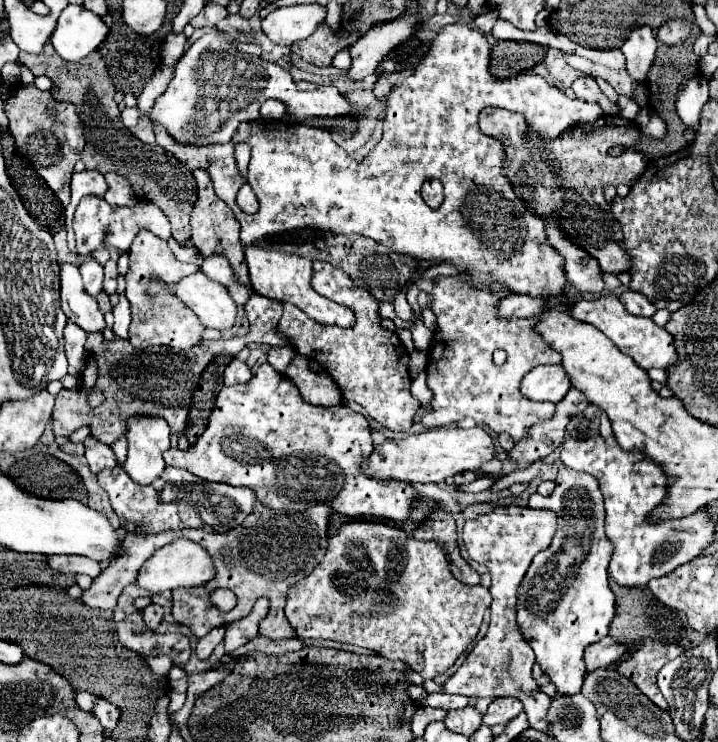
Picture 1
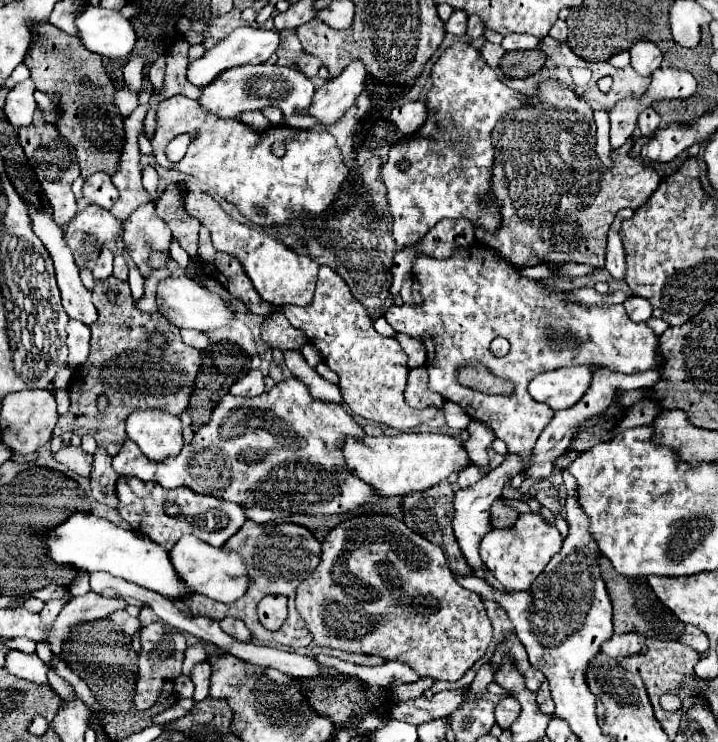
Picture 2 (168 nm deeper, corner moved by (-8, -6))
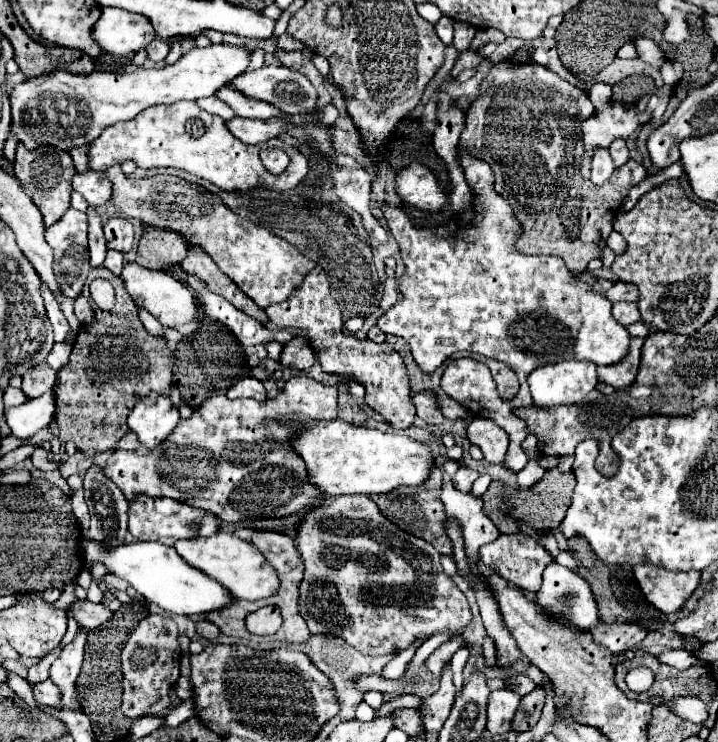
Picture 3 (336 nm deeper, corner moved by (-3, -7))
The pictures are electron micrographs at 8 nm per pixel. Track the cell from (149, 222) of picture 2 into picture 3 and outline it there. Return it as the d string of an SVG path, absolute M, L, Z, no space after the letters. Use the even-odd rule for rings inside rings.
M112 217L104 227L108 249L128 253L134 245L134 225L124 217Z

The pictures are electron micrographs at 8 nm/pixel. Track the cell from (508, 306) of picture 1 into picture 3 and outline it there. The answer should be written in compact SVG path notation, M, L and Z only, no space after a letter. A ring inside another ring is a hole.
M614 283L608 291L606 297L616 303L616 301L636 301L638 299L638 289L634 289L634 285L624 285L624 283Z

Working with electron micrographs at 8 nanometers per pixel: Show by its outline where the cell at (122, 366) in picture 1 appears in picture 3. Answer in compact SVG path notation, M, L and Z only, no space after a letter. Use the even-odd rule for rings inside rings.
M106 267L92 269L88 283L96 277L112 281L116 289L116 305L112 311L102 311L92 303L96 321L82 325L70 355L70 361L56 377L56 423L60 425L60 439L74 441L76 449L94 457L116 447L126 435L126 417L130 409L154 393L172 393L174 351L164 337L150 335L138 319L136 303L124 289L124 279L110 273Z

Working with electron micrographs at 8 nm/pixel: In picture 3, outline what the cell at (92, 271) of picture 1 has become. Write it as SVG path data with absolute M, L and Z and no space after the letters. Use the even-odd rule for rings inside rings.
M88 207L88 221L90 221L90 229L88 229L88 249L90 249L90 265L92 267L102 267L104 259L106 259L106 241L104 241L104 233L102 233L102 219L96 213L94 207Z

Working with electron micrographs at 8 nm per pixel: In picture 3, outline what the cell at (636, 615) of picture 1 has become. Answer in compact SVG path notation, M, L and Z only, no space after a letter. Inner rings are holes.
M570 537L568 539L568 549L570 549L572 557L578 559L578 569L582 573L582 577L586 577L586 581L592 587L592 593L598 601L598 613L600 613L604 623L614 623L614 621L636 623L636 625L642 625L646 631L654 631L668 621L662 611L658 611L656 607L652 607L646 601L646 597L642 595L642 591L640 591L640 587L634 579L632 567L628 567L628 565L614 565L614 567L604 565L596 557L596 553L590 549L590 545L584 537Z

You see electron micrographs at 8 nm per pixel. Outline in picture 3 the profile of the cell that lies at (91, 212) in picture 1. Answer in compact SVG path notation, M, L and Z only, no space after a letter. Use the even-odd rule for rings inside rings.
M68 209L64 217L46 229L46 241L54 249L54 271L58 277L58 283L62 285L62 293L70 299L76 299L76 295L82 291L82 285L88 277L90 265L88 265L88 215L76 209Z

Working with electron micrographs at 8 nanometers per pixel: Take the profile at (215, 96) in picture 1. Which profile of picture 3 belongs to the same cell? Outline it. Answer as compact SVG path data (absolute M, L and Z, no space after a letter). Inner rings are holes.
M268 65L268 67L256 69L256 71L242 73L234 81L230 81L230 87L248 99L266 101L266 103L274 105L276 109L280 109L282 113L306 113L306 109L316 107L316 97L318 97L314 85L306 79L306 75L302 71L278 67L278 65Z

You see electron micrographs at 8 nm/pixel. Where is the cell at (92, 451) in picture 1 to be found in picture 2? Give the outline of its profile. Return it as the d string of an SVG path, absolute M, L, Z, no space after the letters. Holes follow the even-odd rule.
M95 453L90 474L91 494L97 502L117 508L115 484L119 475L112 467L112 457L107 453Z

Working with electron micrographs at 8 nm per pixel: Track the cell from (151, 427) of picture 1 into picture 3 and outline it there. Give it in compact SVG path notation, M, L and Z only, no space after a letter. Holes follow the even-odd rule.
M150 393L144 401L138 401L128 415L128 429L138 435L138 441L146 449L158 449L180 421L178 411L166 395Z

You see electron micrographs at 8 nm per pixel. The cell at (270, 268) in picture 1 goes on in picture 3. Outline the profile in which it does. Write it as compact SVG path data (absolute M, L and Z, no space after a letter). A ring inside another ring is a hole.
M112 165L104 173L112 181L112 205L124 217L142 219L144 225L174 229L186 237L190 245L200 245L214 263L262 309L286 301L314 269L314 261L306 259L296 247L266 227L238 217L216 193L190 183L176 175L156 175L134 179L122 173L120 165Z

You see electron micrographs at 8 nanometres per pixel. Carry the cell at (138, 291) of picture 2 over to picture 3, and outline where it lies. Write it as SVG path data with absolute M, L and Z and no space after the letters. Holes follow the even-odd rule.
M138 305L138 317L140 317L140 321L144 323L144 327L148 329L148 333L152 333L152 335L162 335L164 327L162 327L154 317L150 317L150 313L146 313L146 309L140 307L140 305Z

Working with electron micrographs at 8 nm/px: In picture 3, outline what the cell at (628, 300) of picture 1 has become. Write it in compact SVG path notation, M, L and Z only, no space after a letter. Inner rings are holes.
M614 303L612 313L614 313L614 319L616 319L618 323L622 323L624 327L640 321L640 317L642 317L636 303Z

